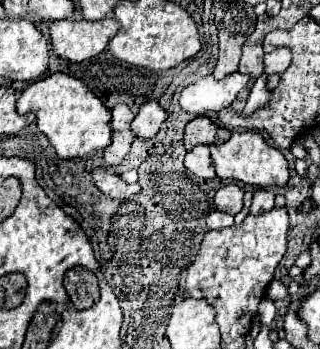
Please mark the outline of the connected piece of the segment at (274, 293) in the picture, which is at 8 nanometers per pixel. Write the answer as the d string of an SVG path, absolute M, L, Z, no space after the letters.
M273 280L267 289L267 297L273 301L283 300L287 297L287 288L278 280Z

